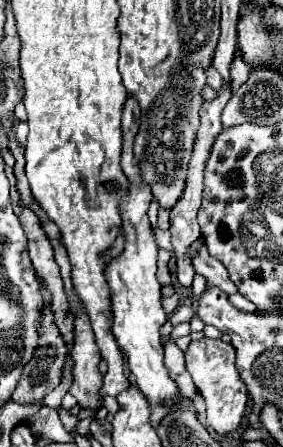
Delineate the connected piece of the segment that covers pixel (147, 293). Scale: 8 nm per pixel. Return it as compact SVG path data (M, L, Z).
M128 97L122 109L122 163L124 175L128 175L128 193L120 199L120 213L122 213L122 229L120 233L126 239L124 251L110 259L106 265L106 281L110 287L110 303L112 303L112 333L120 349L124 349L130 369L136 377L136 387L146 395L150 405L162 403L166 399L180 399L176 383L170 379L164 367L164 347L160 343L160 327L166 323L166 313L162 309L162 293L160 283L156 279L156 259L158 259L158 245L148 221L148 205L152 193L148 185L144 185L140 175L140 165L136 165L136 157L132 153L132 143L138 133L140 125L140 105L134 97Z

